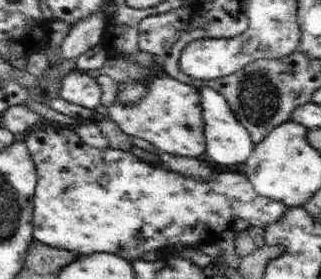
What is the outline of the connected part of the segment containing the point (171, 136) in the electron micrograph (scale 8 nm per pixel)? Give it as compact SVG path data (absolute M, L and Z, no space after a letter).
M158 58L154 60L159 65L154 63L155 67L151 71L156 76L152 77L150 81L148 79L145 81L148 92L136 104L122 104L120 100L114 100L114 103L108 108L108 119L115 121L122 132L128 134L128 136L138 137L145 142L152 143L159 150L166 153L198 158L198 155L206 151L204 122L202 108L200 107L200 93L195 86L182 83L180 80L170 77L165 72L162 62L158 61Z

